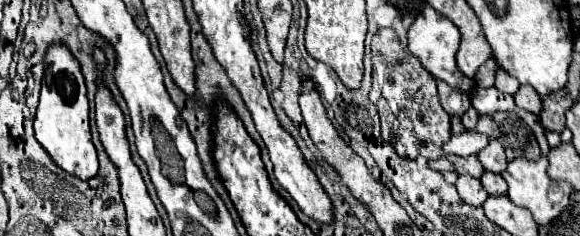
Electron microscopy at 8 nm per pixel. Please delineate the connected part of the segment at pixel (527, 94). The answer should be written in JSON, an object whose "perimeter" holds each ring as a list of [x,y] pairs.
{"perimeter":[[[521,86],[515,94],[515,104],[523,110],[529,110],[529,112],[535,112],[539,114],[537,110],[537,102],[539,102],[539,94],[531,88],[531,86]]]}

